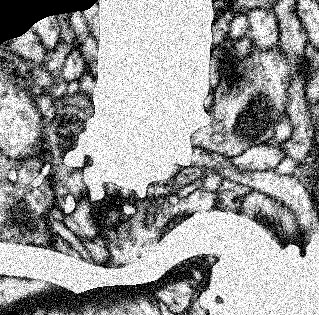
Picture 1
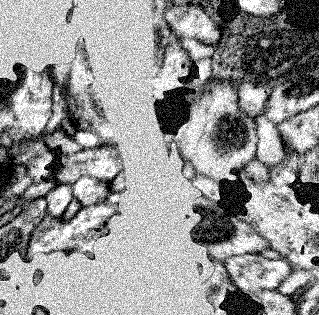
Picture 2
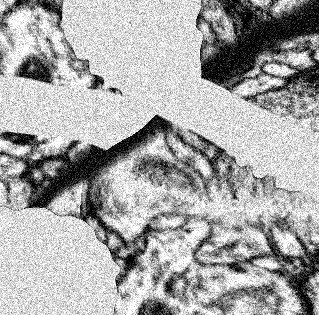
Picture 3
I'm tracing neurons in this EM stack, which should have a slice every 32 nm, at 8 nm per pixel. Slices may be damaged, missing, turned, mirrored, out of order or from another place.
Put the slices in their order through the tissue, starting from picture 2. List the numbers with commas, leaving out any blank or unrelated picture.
2, 3, 1

